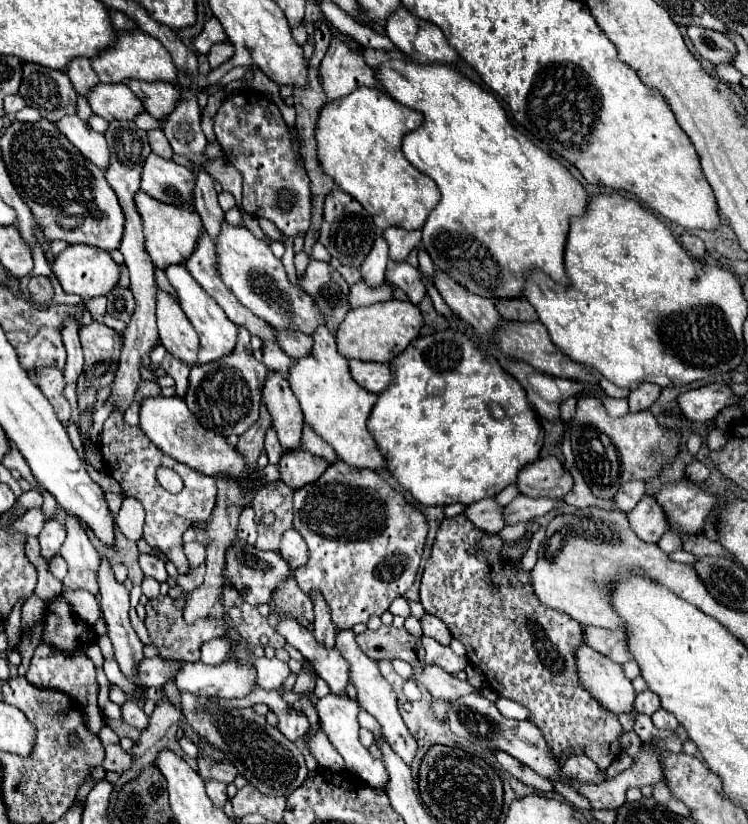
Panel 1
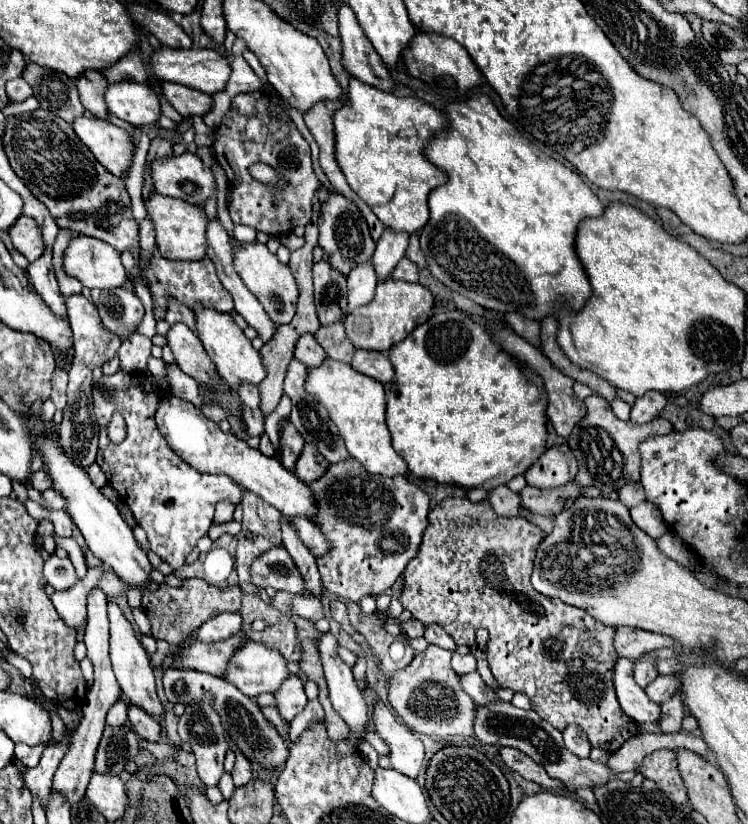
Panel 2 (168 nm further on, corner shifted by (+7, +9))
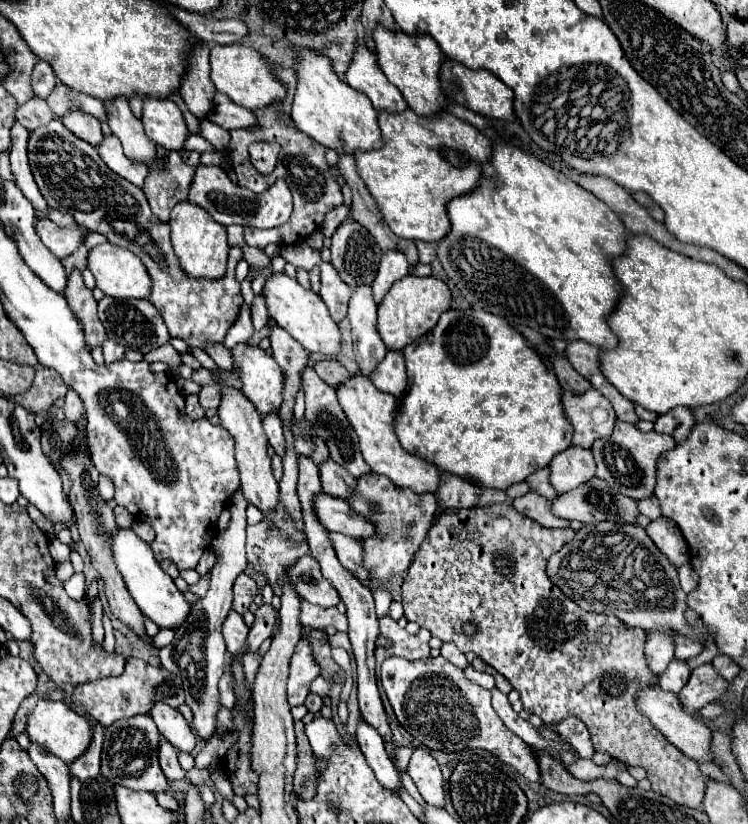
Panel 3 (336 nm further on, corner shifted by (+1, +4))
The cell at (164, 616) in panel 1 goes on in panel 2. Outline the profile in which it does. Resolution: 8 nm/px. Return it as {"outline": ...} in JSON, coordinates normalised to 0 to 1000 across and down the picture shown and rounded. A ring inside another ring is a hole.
{"outline":[[[255,701],[247,704],[242,714],[229,714],[223,709],[215,709],[210,718],[197,718],[191,721],[191,743],[202,752],[202,765],[205,774],[218,774],[226,782],[242,782],[261,762],[266,762],[271,755],[279,750],[295,745],[295,743],[317,743],[322,738],[322,726],[325,718],[320,711],[282,711],[269,701]]]}

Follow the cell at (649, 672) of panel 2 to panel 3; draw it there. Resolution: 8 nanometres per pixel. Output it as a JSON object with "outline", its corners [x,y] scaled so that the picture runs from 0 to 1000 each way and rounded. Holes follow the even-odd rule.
{"outline":[[[865,768],[862,797],[868,812],[881,822],[900,802],[900,771],[902,768]]]}

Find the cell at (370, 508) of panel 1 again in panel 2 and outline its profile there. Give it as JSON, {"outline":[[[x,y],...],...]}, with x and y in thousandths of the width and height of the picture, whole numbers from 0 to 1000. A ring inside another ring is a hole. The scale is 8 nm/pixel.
{"outline":[[[472,556],[445,563],[434,578],[413,587],[413,592],[426,617],[421,636],[445,658],[443,672],[424,677],[432,711],[472,731],[520,716],[541,687],[557,675],[563,650],[571,641],[571,597],[541,578],[515,580],[493,575]]]}

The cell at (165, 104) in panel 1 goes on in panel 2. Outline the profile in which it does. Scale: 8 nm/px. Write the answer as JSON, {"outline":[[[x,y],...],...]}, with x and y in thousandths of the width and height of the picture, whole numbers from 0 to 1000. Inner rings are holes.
{"outline":[[[215,100],[218,117],[242,141],[274,141],[285,131],[285,117],[237,100]]]}

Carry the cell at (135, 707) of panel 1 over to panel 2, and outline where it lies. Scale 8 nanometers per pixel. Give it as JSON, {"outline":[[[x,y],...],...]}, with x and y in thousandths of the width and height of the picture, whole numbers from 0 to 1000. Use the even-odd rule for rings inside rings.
{"outline":[[[172,857],[172,876],[178,879],[180,888],[197,898],[197,900],[213,900],[215,896],[215,881],[207,871],[202,871],[199,867],[194,867],[189,859],[183,857]]]}

